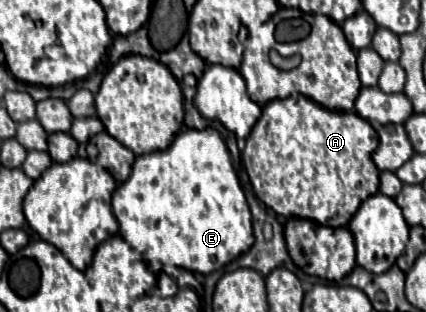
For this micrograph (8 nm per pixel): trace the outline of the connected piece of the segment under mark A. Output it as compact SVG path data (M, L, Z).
M293 93L289 95L287 99L273 99L269 101L265 107L263 107L263 113L259 117L259 121L255 123L253 131L249 133L247 137L247 145L245 145L245 151L243 151L243 165L247 169L247 175L251 179L251 185L253 185L253 191L255 195L269 207L273 209L277 215L283 215L283 217L303 217L303 219L313 219L315 223L321 223L325 227L345 227L349 223L349 219L355 215L357 207L369 197L369 195L375 195L379 191L379 169L375 167L371 155L373 151L377 149L377 133L375 129L371 127L369 121L365 121L363 117L359 117L357 113L351 113L351 111L329 111L325 107L321 107L319 103L311 101L309 97L301 95L301 93Z

